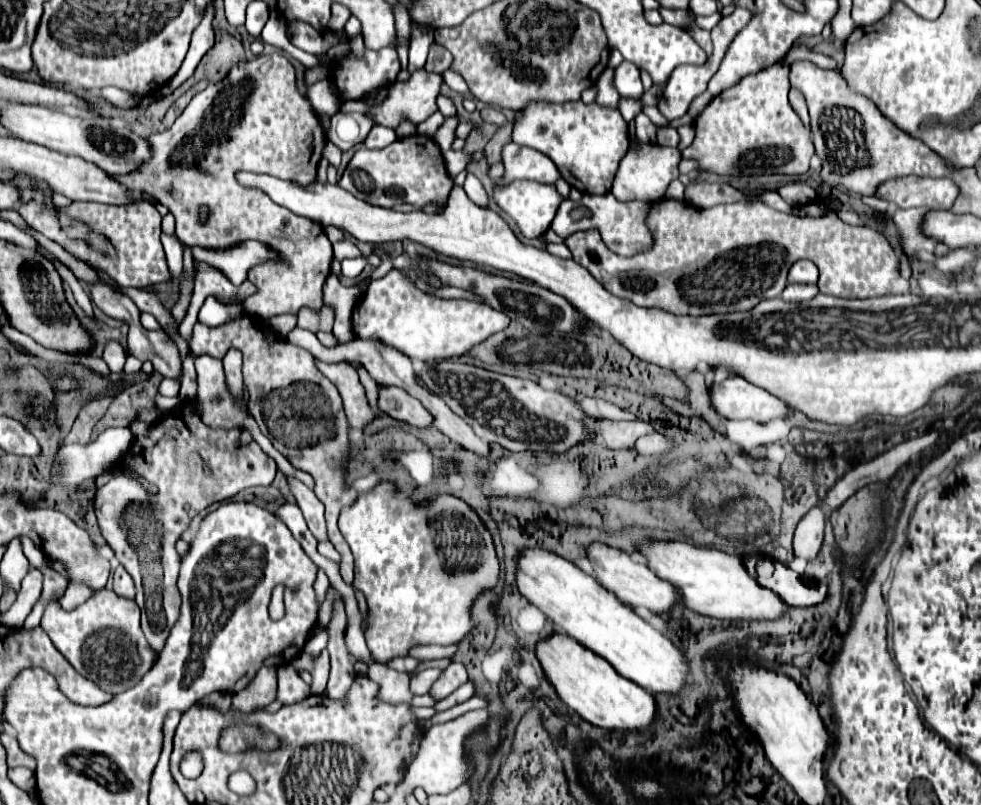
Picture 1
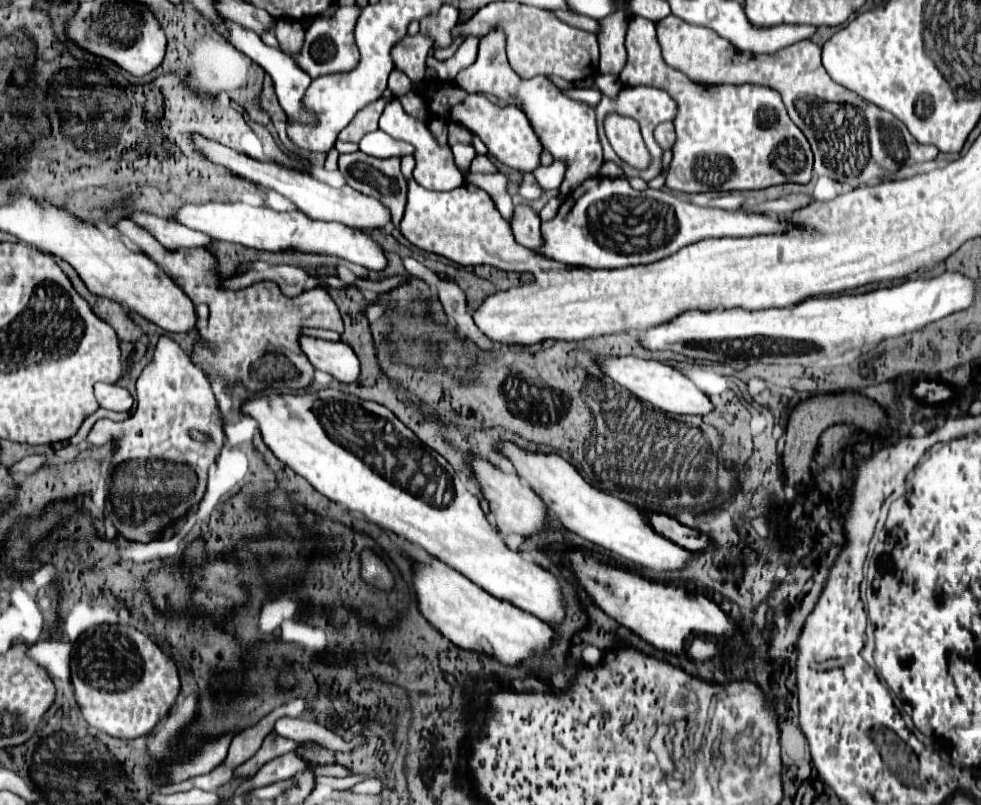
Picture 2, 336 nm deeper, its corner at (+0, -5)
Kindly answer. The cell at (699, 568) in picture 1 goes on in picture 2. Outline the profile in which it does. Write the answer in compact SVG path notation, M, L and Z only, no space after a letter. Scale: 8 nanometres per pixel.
M503 444L501 452L513 462L519 478L525 478L531 484L531 488L535 488L535 492L539 492L539 496L543 496L543 502L547 504L547 508L551 508L551 512L559 516L559 520L563 522L563 526L567 530L579 534L581 538L585 538L585 540L589 540L589 542L593 542L593 544L617 554L617 556L621 556L625 560L633 562L635 566L641 566L641 568L653 572L653 574L679 572L679 570L687 568L693 562L693 554L687 552L685 548L677 546L675 542L667 540L659 532L655 532L651 528L647 516L643 512L639 512L639 508L635 508L633 504L627 504L627 502L623 502L623 500L619 500L619 498L615 498L611 494L605 494L605 492L593 488L591 484L587 484L583 480L583 476L567 460L563 460L561 456L557 456L557 454L529 454L529 452L517 448L515 444Z

